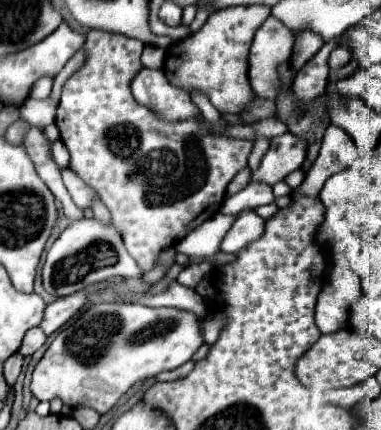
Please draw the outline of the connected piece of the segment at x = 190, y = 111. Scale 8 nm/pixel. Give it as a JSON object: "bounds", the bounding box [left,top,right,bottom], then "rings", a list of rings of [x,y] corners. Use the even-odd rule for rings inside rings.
{"bounds":[131,67,201,121],"rings":[[[143,67],[131,83],[131,93],[141,105],[157,111],[167,121],[201,117],[191,97],[185,91],[173,87],[163,71]]]}

